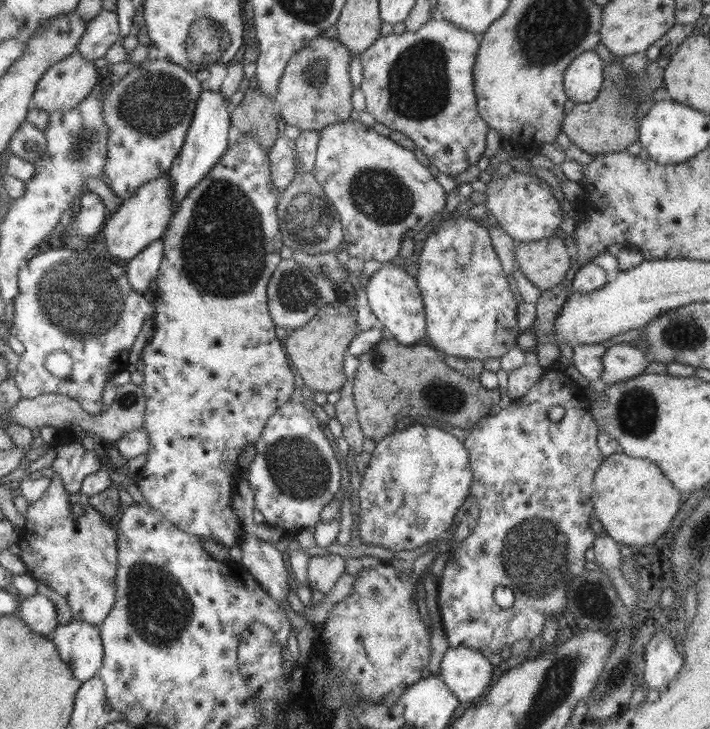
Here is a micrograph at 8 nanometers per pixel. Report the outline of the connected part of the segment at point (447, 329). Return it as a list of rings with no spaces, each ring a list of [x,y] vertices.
[[[458,216],[437,226],[425,239],[422,252],[417,258],[417,282],[426,314],[426,341],[441,354],[486,360],[500,358],[514,348],[519,337],[517,307],[507,281],[507,274],[494,251],[487,228],[472,217]]]

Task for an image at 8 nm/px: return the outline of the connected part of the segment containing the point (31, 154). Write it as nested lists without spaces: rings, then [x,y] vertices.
[[[27,120],[12,134],[7,147],[14,156],[31,163],[44,158],[47,154],[47,142],[44,133]]]

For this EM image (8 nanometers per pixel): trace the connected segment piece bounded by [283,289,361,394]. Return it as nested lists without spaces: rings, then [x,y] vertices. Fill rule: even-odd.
[[[340,289],[340,300],[323,306],[318,314],[302,328],[291,330],[284,338],[283,346],[289,362],[298,375],[306,392],[330,393],[341,390],[346,382],[343,360],[350,341],[361,331],[355,310],[344,303],[346,294]]]

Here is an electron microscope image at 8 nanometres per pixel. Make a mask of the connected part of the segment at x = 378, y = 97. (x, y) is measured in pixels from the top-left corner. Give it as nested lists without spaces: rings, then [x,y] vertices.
[[[438,16],[430,18],[414,32],[406,30],[398,35],[380,35],[375,44],[360,54],[363,76],[360,90],[366,100],[364,110],[370,112],[376,122],[385,124],[390,131],[408,136],[426,154],[431,164],[450,177],[471,167],[476,168],[486,148],[486,134],[490,128],[477,111],[472,76],[478,47],[478,35]]]

